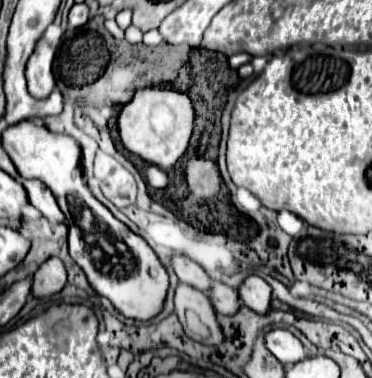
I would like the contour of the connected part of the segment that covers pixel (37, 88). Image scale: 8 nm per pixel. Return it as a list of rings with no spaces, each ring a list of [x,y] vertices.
[[[38,41],[34,53],[28,59],[28,93],[34,93],[36,99],[46,99],[57,85],[57,77],[53,74],[53,69],[56,69],[56,54],[56,48],[50,47],[46,41]]]

